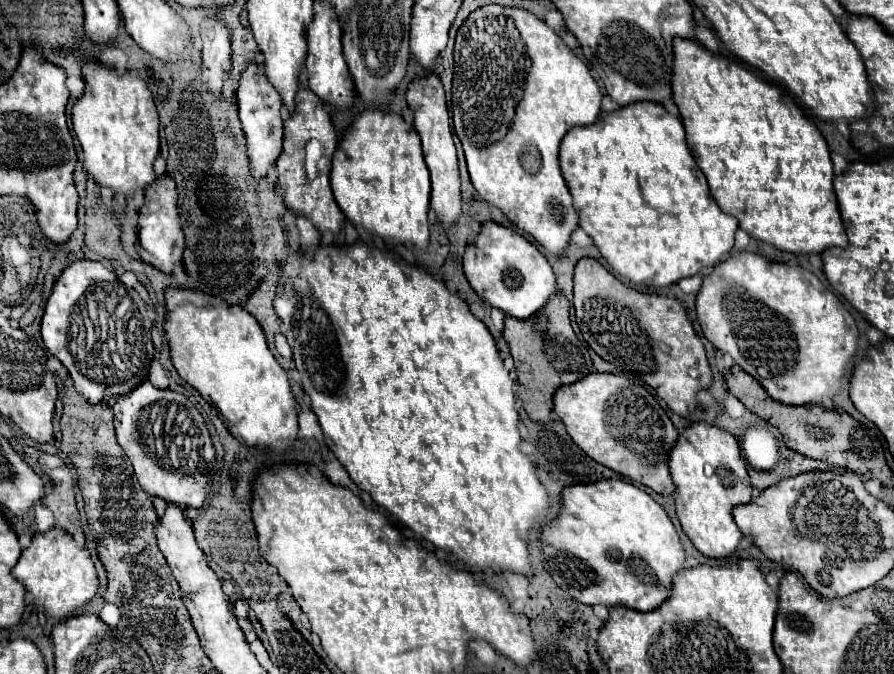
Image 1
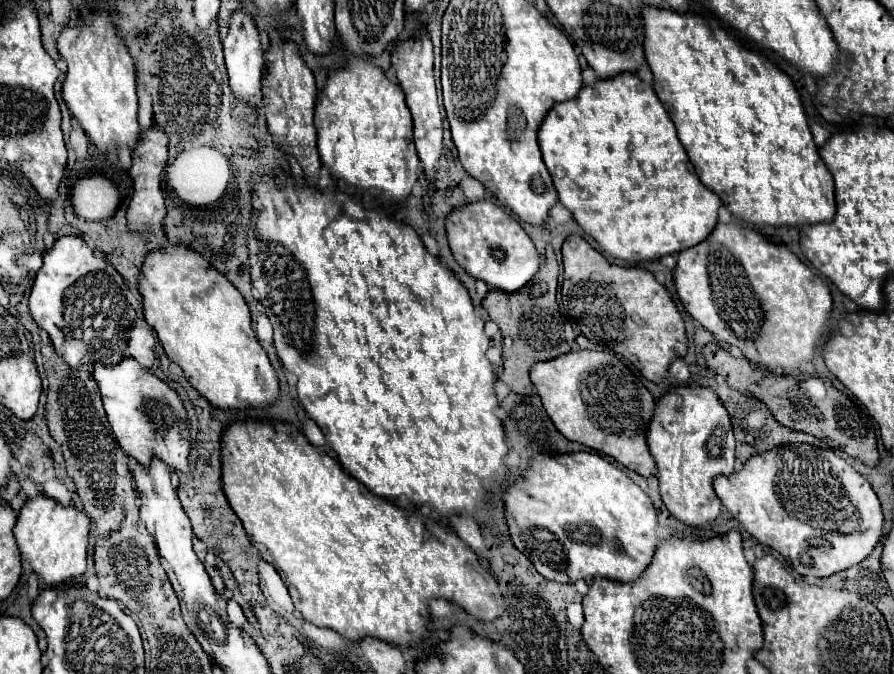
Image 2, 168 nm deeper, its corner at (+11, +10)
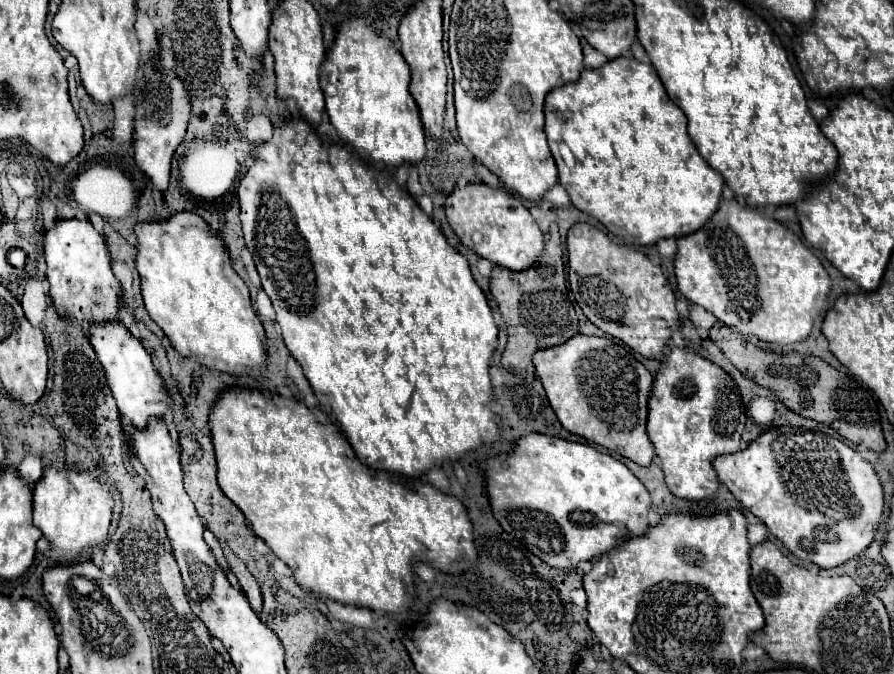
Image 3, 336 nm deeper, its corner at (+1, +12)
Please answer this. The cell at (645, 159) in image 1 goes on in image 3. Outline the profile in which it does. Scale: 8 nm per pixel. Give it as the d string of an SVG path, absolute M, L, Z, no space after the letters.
M622 56L600 68L584 68L576 82L548 92L544 116L548 146L558 166L558 182L566 188L570 202L600 220L624 242L644 246L656 244L662 238L686 236L702 228L718 210L724 178L696 150L686 132L688 120L684 112L668 98L664 84L650 64Z

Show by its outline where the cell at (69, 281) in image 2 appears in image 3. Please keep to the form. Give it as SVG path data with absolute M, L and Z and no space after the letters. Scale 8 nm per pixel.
M58 218L42 238L46 256L46 280L50 284L50 296L60 316L66 316L74 326L88 332L94 322L120 320L122 286L110 268L108 250L104 238L94 230L88 218Z

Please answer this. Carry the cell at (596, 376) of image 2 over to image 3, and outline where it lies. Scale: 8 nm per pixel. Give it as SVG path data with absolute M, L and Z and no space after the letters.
M574 334L562 346L538 350L532 360L548 402L568 432L630 458L640 466L650 466L654 446L646 434L646 416L652 374L626 346L602 336Z

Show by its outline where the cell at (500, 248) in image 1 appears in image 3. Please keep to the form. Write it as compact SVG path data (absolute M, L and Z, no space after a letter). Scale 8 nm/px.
M474 182L456 186L446 198L446 216L458 238L462 220L462 244L466 248L508 270L520 272L530 268L544 248L544 236L528 208L520 198L502 188L490 188L488 184Z

